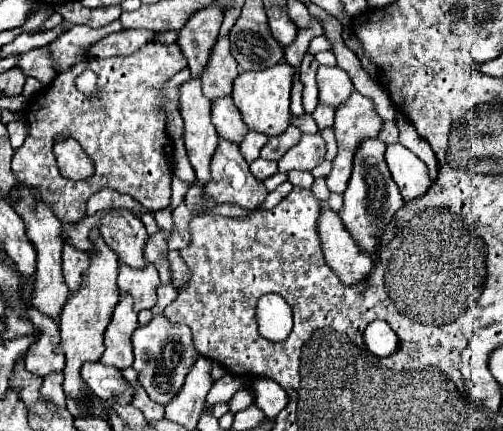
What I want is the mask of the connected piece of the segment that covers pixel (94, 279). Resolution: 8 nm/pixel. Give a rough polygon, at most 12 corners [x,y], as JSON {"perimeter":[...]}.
{"perimeter":[[93,233],[97,253],[83,287],[63,307],[63,391],[89,393],[81,365],[103,355],[119,301],[117,255]]}

